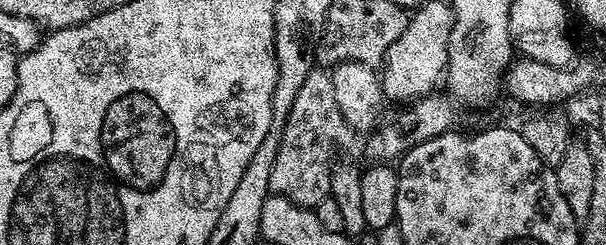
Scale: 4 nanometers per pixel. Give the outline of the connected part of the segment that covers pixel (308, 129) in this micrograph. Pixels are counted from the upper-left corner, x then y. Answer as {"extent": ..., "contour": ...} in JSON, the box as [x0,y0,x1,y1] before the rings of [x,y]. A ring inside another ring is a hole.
{"extent":[270,67,350,210],"contour":[[[315,67],[307,79],[303,79],[303,87],[299,87],[299,95],[295,95],[295,103],[291,103],[287,124],[281,128],[279,155],[275,155],[275,167],[271,167],[270,190],[276,196],[292,201],[295,206],[312,210],[323,198],[329,196],[329,141],[341,141],[350,133],[349,125],[339,111],[339,103],[335,103],[335,87],[331,87],[329,73],[324,68]]]}

